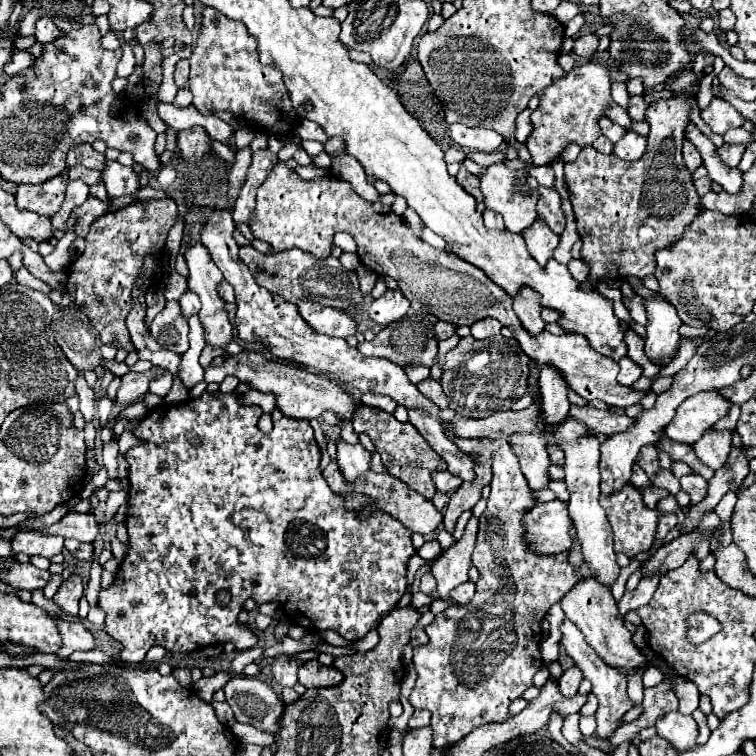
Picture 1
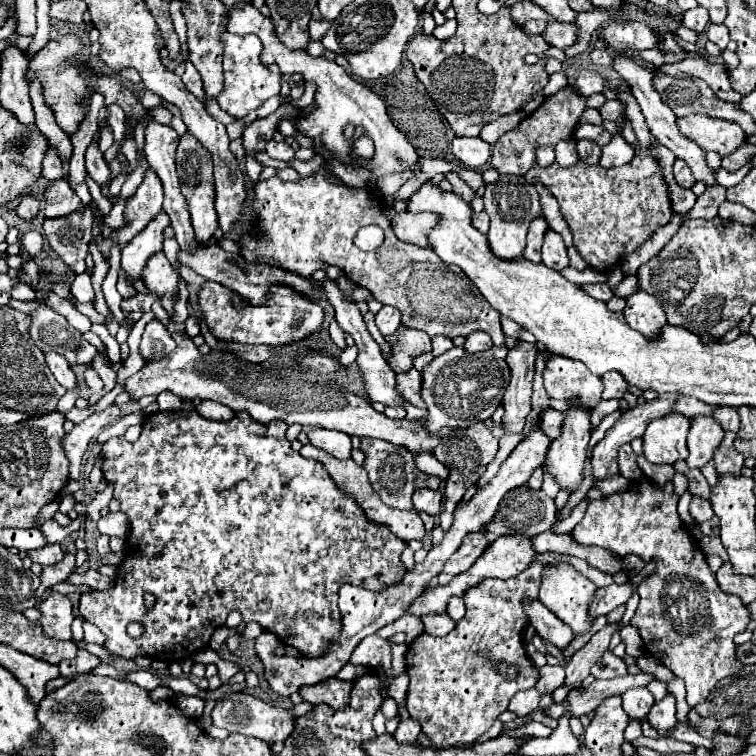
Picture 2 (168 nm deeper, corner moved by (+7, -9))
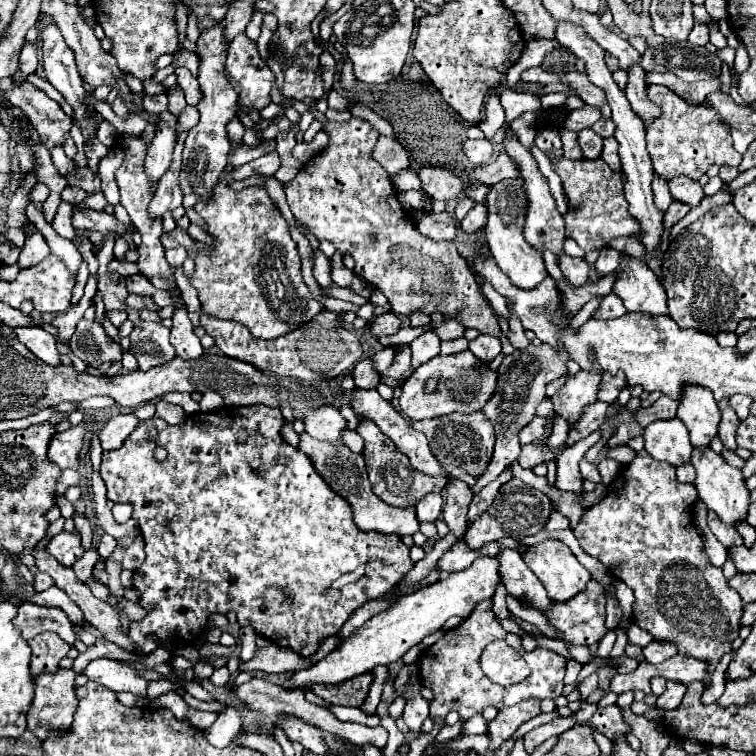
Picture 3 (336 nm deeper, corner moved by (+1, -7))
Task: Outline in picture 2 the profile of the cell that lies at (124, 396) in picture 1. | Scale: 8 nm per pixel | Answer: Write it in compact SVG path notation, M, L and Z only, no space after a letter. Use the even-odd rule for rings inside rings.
M111 404L109 408L95 412L89 418L85 418L83 422L75 424L73 430L63 436L61 446L63 446L65 458L69 460L69 476L73 480L79 478L79 466L81 466L83 452L87 450L87 444L101 432L103 426L111 426L119 418L119 414L121 414L119 406Z

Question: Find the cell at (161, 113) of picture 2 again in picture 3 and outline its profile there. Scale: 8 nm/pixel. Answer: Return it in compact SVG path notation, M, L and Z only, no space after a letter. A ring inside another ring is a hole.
M145 96L143 98L143 108L147 112L155 112L155 114L163 114L167 110L167 96Z

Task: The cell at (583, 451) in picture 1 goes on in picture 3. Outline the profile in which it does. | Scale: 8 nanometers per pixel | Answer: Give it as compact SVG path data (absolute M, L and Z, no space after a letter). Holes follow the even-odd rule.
M593 366L591 370L579 370L557 394L553 394L551 400L555 406L555 414L565 418L569 426L573 426L575 420L583 416L583 408L587 408L587 404L597 402L599 382L601 374L597 366Z

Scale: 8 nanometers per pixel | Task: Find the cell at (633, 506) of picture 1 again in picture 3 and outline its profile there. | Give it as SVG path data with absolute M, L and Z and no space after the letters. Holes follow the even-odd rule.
M645 450L627 464L615 482L609 484L605 498L587 508L579 526L573 530L581 548L603 562L619 580L623 580L635 592L633 622L653 634L655 640L673 642L683 656L699 658L707 664L707 680L701 680L705 688L711 686L711 676L719 660L731 652L733 640L739 636L739 616L743 614L741 596L727 586L721 568L715 568L703 548L703 538L693 524L691 508L697 498L693 484L681 484L675 478L675 466L651 460Z

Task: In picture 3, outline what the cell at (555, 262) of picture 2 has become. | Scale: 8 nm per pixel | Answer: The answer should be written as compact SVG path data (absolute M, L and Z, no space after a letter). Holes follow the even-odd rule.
M559 254L559 268L561 268L563 276L573 286L583 286L587 282L587 278L591 278L591 280L597 280L599 278L599 274L595 272L593 266L589 266L585 260L573 258L569 254Z

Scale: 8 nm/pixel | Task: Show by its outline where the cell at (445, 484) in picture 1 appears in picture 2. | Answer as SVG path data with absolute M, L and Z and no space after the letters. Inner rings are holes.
M421 488L421 490L415 490L413 494L413 508L417 512L427 512L431 516L437 516L441 512L441 502L443 502L443 496L439 490Z

